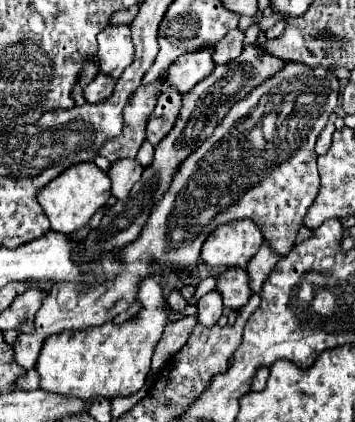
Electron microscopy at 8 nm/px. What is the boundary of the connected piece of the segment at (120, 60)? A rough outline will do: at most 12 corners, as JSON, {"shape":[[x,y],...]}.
{"shape":[[107,25],[99,69],[119,79],[133,63],[131,25]]}

